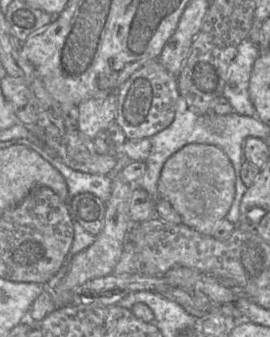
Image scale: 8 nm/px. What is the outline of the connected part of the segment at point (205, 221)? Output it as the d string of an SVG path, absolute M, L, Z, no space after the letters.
M190 143L165 162L158 181L159 198L155 216L165 222L185 224L196 231L212 235L218 223L227 215L235 196L235 170L225 152L211 144Z

